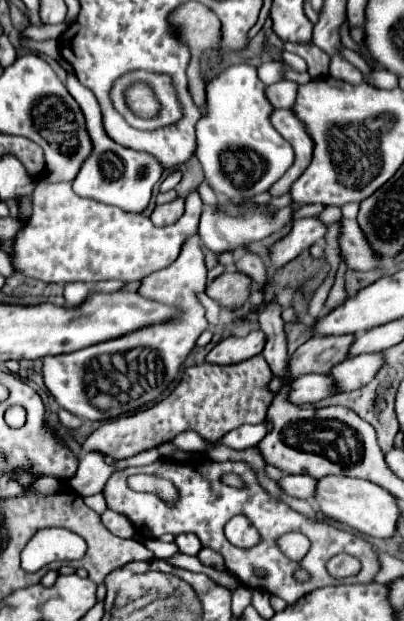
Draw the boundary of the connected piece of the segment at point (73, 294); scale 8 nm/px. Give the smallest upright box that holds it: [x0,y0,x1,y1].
[63,283,89,307]

